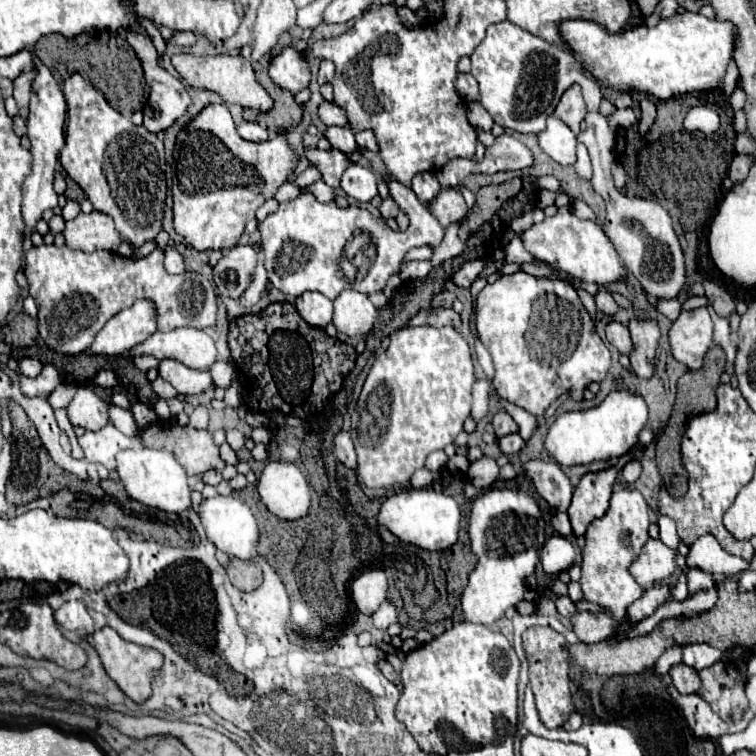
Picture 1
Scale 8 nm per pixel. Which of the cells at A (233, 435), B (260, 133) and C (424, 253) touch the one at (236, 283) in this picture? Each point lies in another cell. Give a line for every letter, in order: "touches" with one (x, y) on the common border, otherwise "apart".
A: apart
B: apart
C: apart

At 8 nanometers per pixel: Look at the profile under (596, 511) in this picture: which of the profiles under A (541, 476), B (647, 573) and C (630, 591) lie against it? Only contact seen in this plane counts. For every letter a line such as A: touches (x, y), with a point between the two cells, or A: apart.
A: touches (571, 499)
B: apart
C: touches (603, 513)

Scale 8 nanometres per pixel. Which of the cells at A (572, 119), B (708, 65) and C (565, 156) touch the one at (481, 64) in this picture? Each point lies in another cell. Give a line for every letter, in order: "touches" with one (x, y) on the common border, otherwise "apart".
A: touches (566, 90)
B: touches (574, 55)
C: touches (546, 124)

